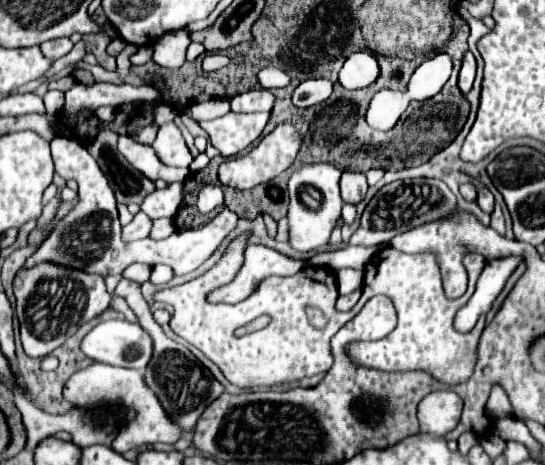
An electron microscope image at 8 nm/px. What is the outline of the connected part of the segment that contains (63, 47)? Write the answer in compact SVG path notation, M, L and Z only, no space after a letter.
M60 37L60 39L52 39L52 41L46 41L40 49L46 57L50 59L60 59L62 55L66 55L70 49L74 47L74 43L68 39L68 37Z

